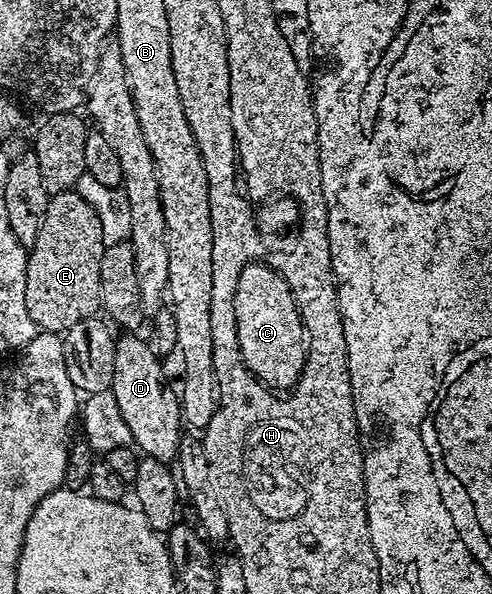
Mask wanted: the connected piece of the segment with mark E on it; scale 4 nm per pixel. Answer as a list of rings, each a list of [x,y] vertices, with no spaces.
[[[76,189],[63,190],[60,194],[52,195],[47,204],[47,212],[41,217],[41,227],[39,228],[39,236],[35,236],[35,244],[28,251],[27,257],[27,292],[25,299],[27,300],[27,312],[31,312],[31,320],[35,320],[35,324],[42,331],[64,335],[65,331],[75,328],[75,324],[79,324],[79,320],[87,320],[94,317],[101,310],[101,293],[99,292],[99,260],[103,260],[103,252],[106,248],[103,240],[103,224],[99,224],[99,216],[95,212],[95,208],[91,208],[91,204],[87,204],[87,200],[83,200],[83,196],[79,196]]]

